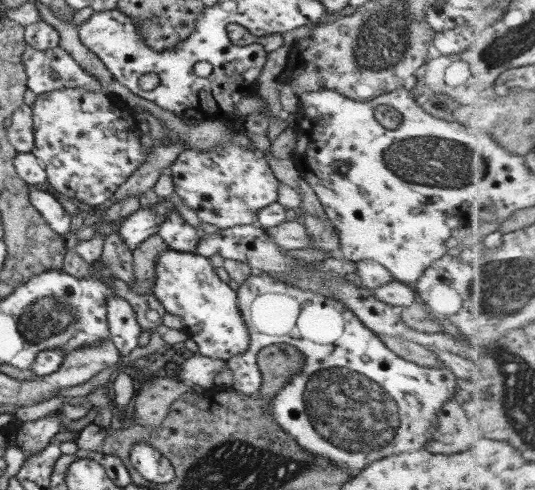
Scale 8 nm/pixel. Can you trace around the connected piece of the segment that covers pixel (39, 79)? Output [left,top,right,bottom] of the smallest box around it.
[22,45,103,95]

